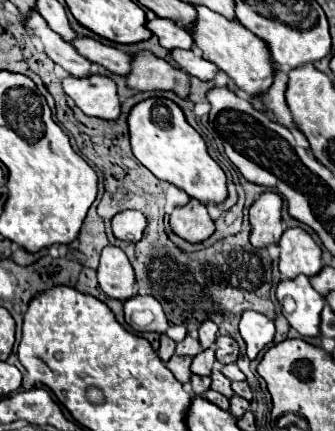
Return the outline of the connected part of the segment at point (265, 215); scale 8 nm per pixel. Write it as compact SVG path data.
M274 191L262 193L250 207L250 225L250 241L254 247L268 247L270 243L278 243L284 233L282 197Z

